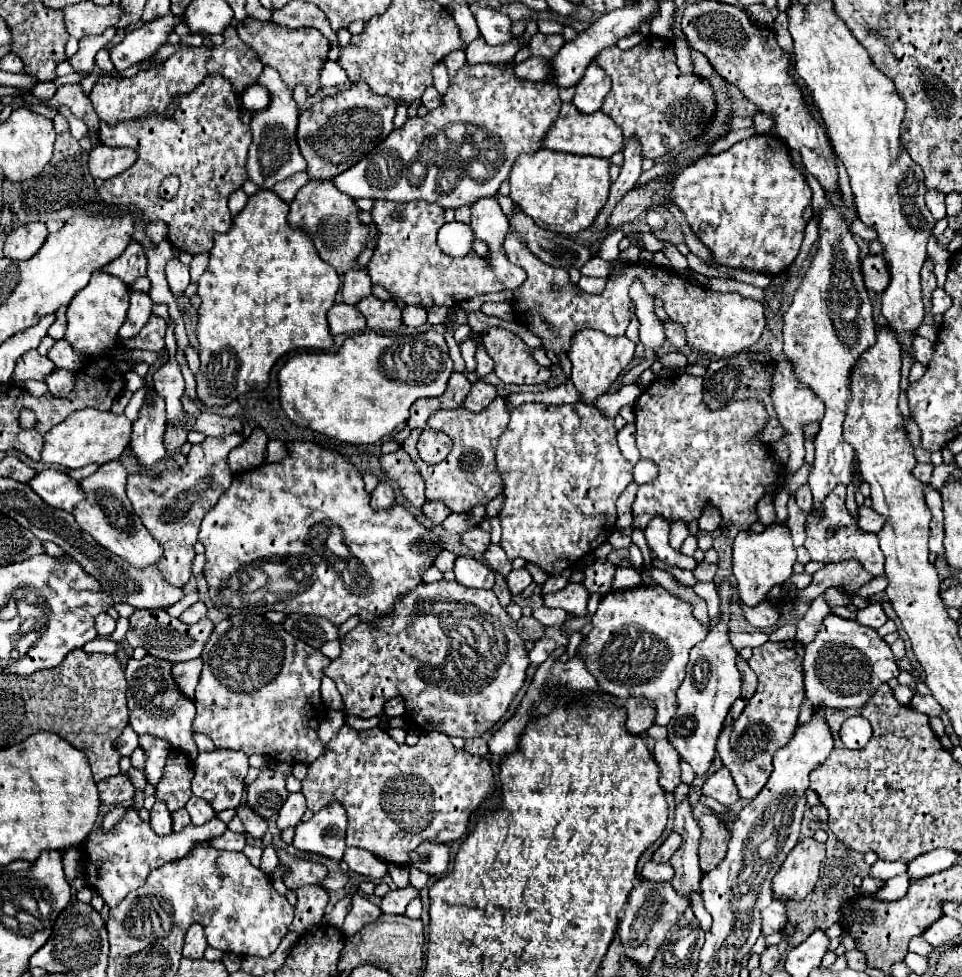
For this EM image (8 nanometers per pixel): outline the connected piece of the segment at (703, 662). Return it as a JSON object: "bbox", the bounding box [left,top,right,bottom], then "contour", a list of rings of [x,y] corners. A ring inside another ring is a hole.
{"bbox":[668,578,740,774],"contour":[[[724,578],[718,586],[720,596],[720,620],[708,630],[708,636],[690,650],[690,660],[686,664],[686,678],[678,688],[678,712],[668,722],[668,740],[676,748],[682,760],[686,760],[694,774],[706,774],[714,756],[716,740],[724,726],[724,718],[732,708],[734,700],[740,696],[740,672],[736,668],[738,652],[728,638],[728,620],[730,620],[730,602],[734,600],[732,582]],[[690,720],[692,726],[686,728],[684,722]]]}

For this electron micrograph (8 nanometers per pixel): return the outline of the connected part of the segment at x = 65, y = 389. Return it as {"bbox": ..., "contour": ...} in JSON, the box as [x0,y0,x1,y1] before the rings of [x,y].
{"bbox":[46,370,74,396],"contour":[[[56,370],[52,376],[46,376],[46,386],[48,392],[54,396],[66,396],[74,388],[74,372],[70,370]]]}

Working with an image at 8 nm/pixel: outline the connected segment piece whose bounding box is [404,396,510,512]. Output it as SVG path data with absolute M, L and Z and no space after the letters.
M498 396L488 408L482 412L468 412L466 408L458 410L438 410L428 418L428 426L432 430L444 430L454 446L446 460L440 464L426 464L420 460L416 452L416 442L422 430L412 430L408 440L404 442L404 450L410 454L410 458L416 462L424 482L426 482L426 500L442 500L452 512L468 512L470 508L478 504L488 504L492 498L496 498L502 492L502 478L496 472L496 444L500 434L506 430L510 420L510 414L506 410L506 402L502 396Z

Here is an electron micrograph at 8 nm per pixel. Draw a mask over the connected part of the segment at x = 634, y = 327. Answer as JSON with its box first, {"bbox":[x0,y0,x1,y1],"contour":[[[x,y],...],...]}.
{"bbox":[625,301,640,344],"contour":[[[631,301],[630,312],[631,312],[631,319],[628,328],[626,329],[625,336],[630,340],[632,340],[635,344],[638,344],[640,343],[639,339],[640,323],[635,315],[635,304],[633,301]]]}

